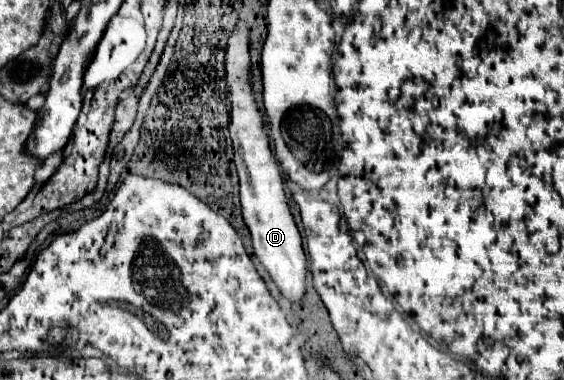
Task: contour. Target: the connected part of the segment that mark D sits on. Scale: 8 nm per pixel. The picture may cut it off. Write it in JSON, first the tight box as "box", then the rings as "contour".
{"box":[227,22,307,304],"contour":[[[243,22],[237,24],[237,30],[229,38],[227,46],[227,98],[231,106],[229,132],[235,150],[235,166],[239,174],[239,196],[243,220],[253,238],[253,250],[259,262],[269,272],[273,284],[279,292],[293,304],[303,304],[307,294],[307,258],[301,246],[301,234],[287,206],[283,192],[283,178],[279,166],[269,150],[269,138],[263,130],[263,116],[257,110],[257,104],[249,86],[249,40],[247,28]]]}

